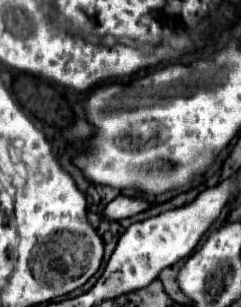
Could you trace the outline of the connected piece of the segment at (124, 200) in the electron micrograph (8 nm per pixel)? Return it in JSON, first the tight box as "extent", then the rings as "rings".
{"extent":[104,196,150,220],"rings":[[[118,196],[104,208],[104,218],[108,220],[122,220],[130,218],[134,214],[140,214],[150,208],[150,202],[144,198],[132,198],[132,196]]]}

